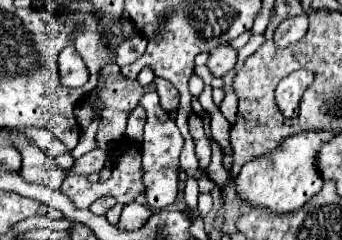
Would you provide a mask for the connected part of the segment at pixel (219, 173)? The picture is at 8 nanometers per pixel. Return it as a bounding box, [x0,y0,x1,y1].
[206,137,230,189]

